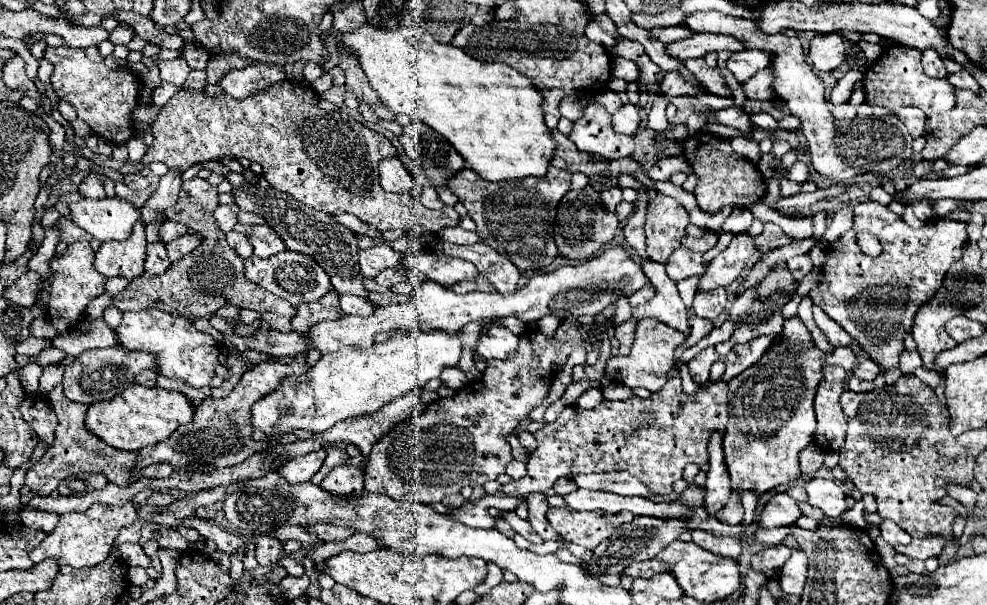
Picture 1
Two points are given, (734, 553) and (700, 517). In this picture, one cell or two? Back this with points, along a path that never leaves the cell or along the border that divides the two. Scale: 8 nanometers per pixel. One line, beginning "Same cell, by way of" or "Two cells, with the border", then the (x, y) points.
Two cells, with the border (692, 532), (695, 530), (706, 531), (706, 533), (711, 533), (712, 535), (718, 537), (734, 537), (734, 539), (737, 539), (739, 542), (741, 542)

